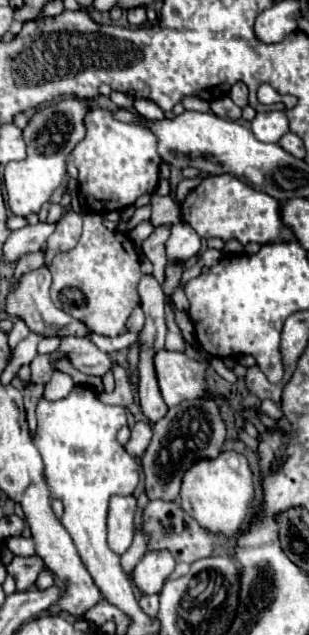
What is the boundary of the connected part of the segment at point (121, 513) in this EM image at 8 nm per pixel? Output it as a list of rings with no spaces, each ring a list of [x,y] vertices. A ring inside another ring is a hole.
[[[113,495],[107,515],[107,543],[111,551],[123,555],[135,535],[137,499],[133,495]]]

